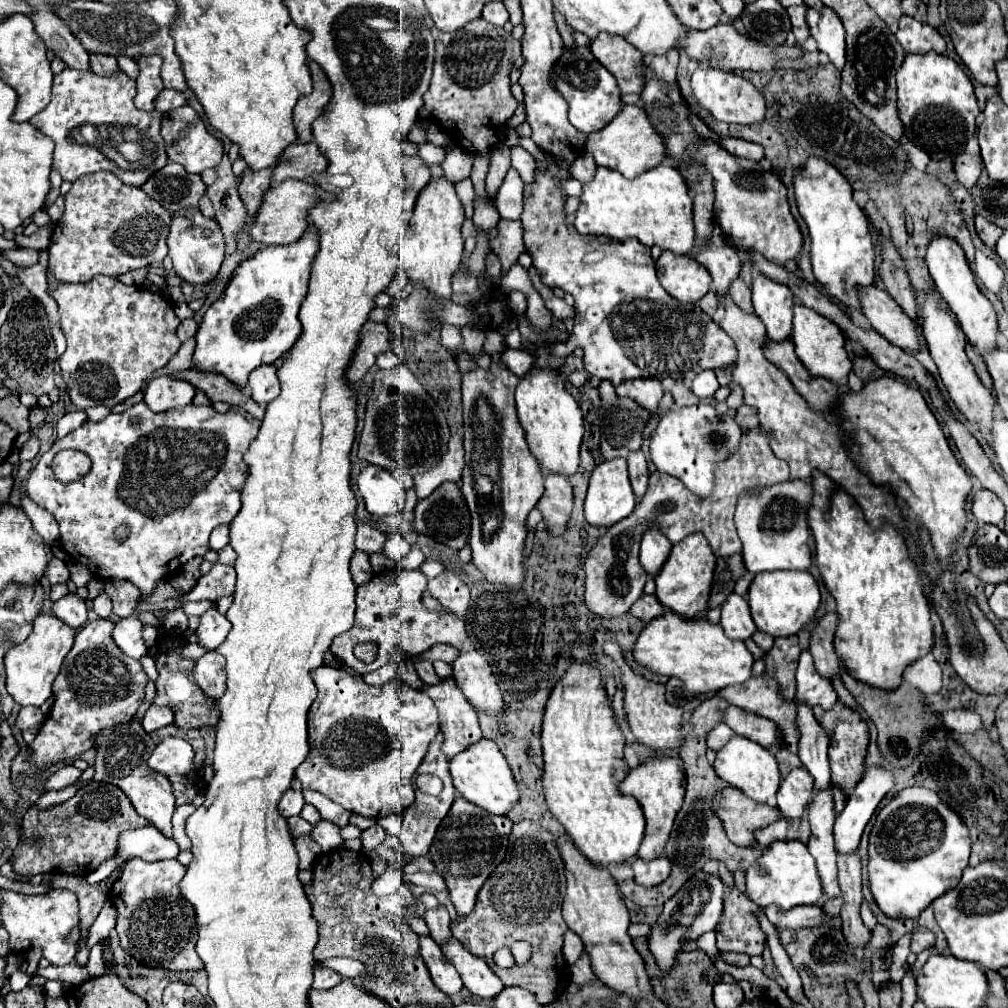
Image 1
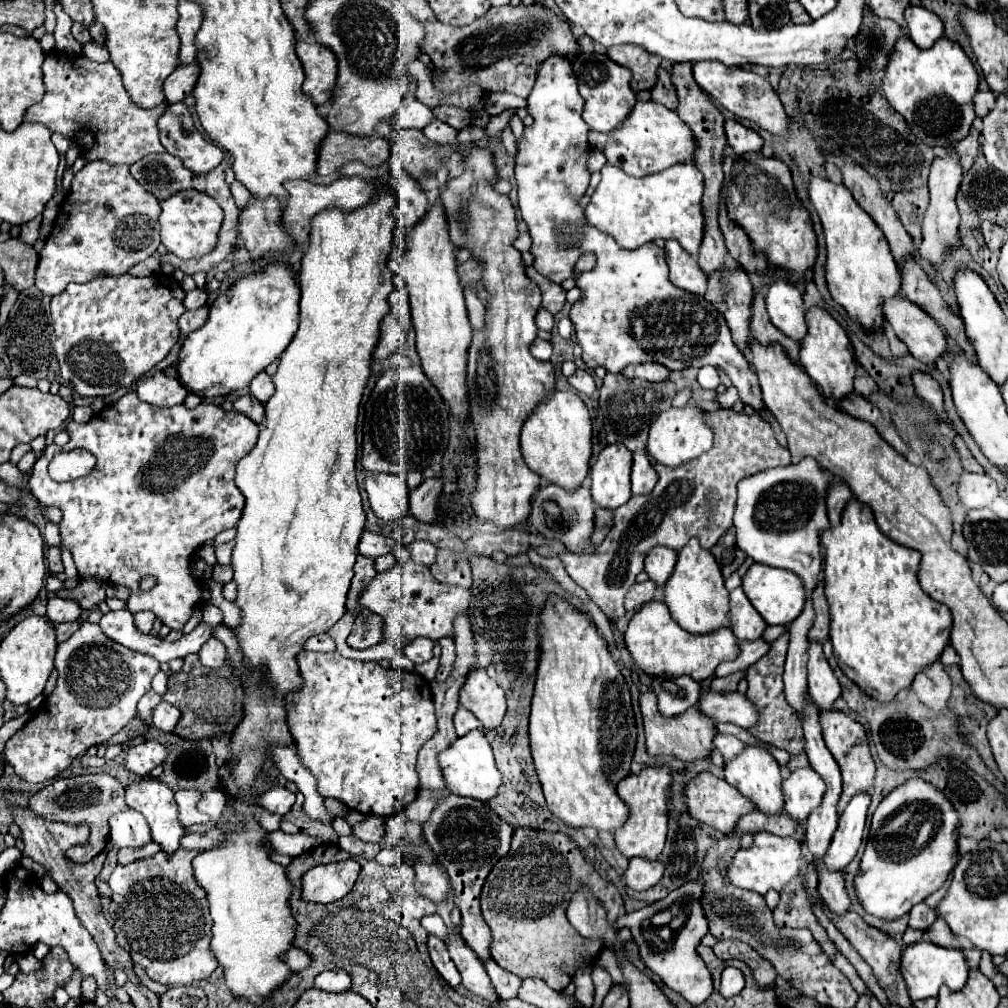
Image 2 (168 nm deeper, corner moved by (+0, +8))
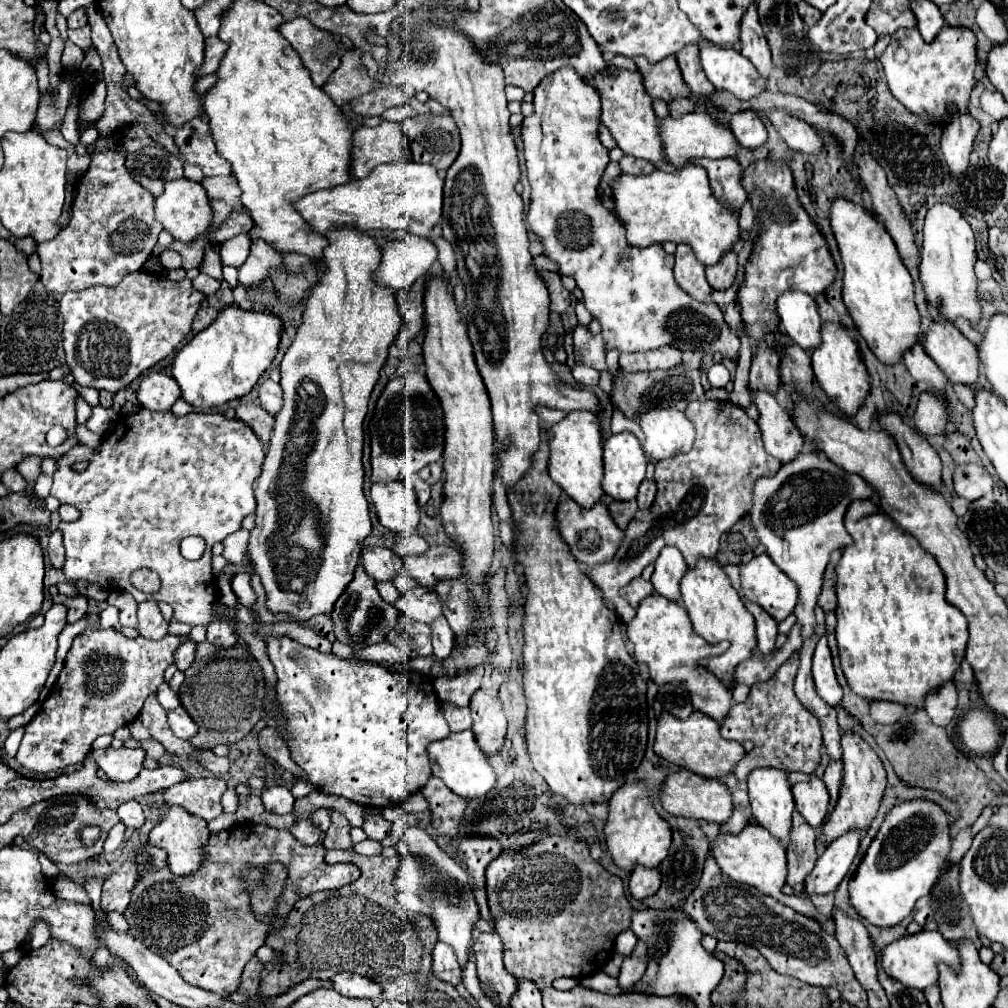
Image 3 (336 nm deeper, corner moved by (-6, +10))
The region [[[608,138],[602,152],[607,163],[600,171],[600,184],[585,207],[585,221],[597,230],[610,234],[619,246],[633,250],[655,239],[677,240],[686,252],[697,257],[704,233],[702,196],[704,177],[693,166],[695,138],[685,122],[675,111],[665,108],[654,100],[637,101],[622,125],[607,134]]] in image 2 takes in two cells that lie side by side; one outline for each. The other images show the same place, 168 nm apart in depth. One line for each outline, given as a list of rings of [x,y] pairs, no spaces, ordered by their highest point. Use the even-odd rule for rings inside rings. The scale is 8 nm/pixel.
[[[654,100],[637,101],[622,125],[607,134],[602,152],[607,163],[629,174],[641,177],[665,170],[676,163],[691,161],[696,149],[695,138],[675,111]]]
[[[693,161],[676,163],[648,176],[634,177],[606,163],[600,171],[600,184],[585,207],[585,221],[610,234],[619,246],[633,250],[655,239],[677,240],[686,252],[697,257],[704,233],[702,196],[704,177]]]

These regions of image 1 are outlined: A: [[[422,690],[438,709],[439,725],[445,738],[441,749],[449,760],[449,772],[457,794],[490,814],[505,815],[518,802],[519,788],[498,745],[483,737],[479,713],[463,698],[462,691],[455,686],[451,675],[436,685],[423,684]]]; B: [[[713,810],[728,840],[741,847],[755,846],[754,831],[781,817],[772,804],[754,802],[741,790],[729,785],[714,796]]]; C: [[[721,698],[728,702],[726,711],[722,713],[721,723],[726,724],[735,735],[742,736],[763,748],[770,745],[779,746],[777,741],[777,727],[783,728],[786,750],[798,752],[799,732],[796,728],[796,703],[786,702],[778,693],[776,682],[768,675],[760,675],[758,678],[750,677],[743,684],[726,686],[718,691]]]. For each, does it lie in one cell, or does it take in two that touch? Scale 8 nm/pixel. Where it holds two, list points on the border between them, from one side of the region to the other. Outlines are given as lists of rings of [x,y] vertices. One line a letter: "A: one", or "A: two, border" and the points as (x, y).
A: two, border (483, 737), (456, 753), (449, 760)
B: one
C: two, border (729, 705), (737, 705), (754, 713), (764, 715), (777, 726)

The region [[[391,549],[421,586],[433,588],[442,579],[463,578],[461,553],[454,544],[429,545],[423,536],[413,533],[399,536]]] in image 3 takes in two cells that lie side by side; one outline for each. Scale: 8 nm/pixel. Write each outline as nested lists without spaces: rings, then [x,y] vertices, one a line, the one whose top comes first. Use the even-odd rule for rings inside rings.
[[[413,533],[399,536],[391,549],[395,556],[402,558],[406,555],[421,554],[421,551],[425,551],[427,548],[429,548],[429,544],[424,537]]]
[[[429,545],[421,554],[402,557],[403,567],[419,585],[435,587],[442,579],[463,578],[463,561],[459,549],[451,545]]]

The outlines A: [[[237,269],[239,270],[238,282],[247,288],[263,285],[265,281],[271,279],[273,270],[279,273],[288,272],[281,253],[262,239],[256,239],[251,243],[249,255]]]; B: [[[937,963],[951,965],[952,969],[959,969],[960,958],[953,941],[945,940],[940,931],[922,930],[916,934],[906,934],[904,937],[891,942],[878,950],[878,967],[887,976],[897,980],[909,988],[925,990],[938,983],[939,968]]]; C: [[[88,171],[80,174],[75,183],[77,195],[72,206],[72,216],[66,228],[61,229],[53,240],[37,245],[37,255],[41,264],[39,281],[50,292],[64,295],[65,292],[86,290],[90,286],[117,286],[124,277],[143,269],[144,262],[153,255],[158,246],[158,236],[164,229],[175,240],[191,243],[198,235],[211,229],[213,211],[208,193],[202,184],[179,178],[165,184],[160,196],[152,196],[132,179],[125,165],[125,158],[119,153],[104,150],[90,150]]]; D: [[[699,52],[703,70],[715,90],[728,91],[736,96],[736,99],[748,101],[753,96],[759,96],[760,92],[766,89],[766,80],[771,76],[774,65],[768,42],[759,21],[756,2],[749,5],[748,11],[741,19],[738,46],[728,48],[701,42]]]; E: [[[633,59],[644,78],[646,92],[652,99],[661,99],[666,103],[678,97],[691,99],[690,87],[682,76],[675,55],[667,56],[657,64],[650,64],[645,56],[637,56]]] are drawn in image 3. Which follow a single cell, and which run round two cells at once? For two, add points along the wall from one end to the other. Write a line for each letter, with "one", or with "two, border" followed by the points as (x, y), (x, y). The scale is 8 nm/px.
A: one
B: one
C: two, border (155, 197), (153, 199), (153, 217), (163, 228)
D: two, border (738, 46), (738, 50), (766, 79)
E: one

